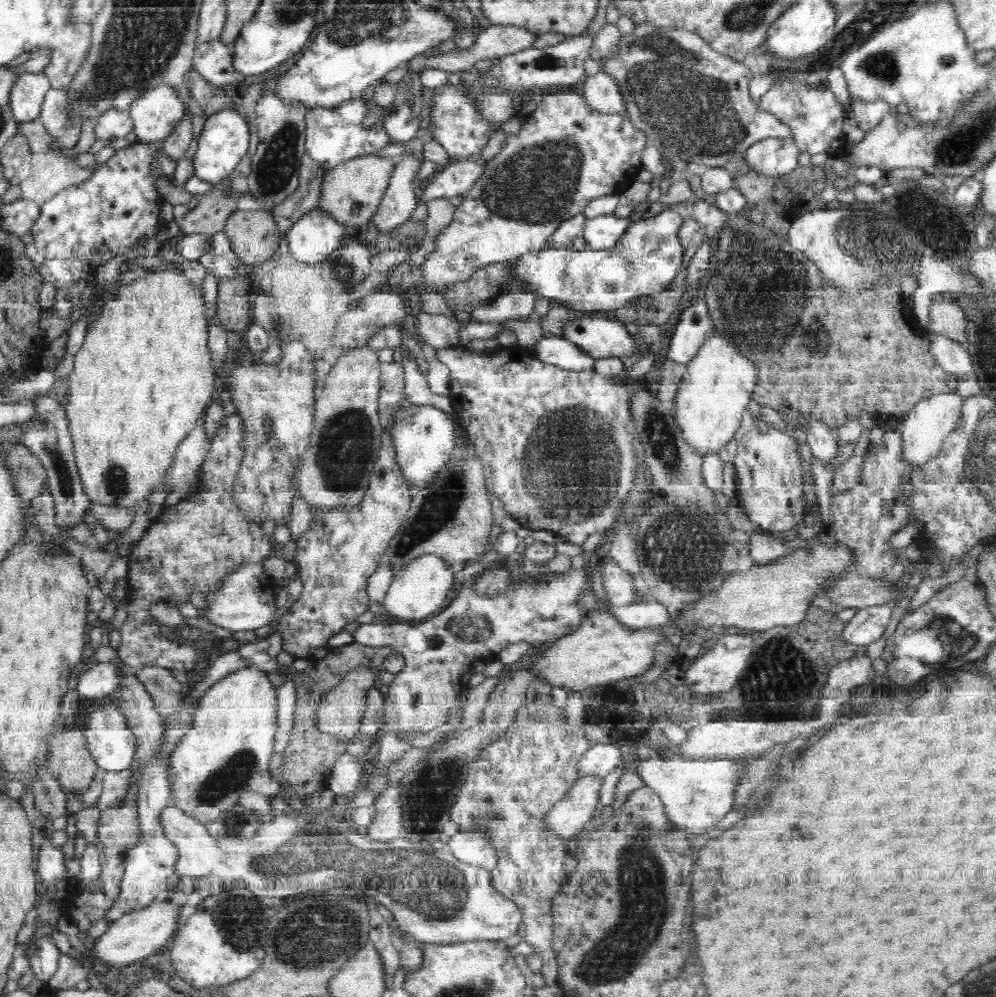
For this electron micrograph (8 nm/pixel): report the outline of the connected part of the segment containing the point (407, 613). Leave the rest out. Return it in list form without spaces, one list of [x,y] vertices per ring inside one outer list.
[[[428,553],[416,556],[402,564],[395,572],[388,592],[382,600],[384,607],[402,621],[424,619],[442,610],[442,603],[448,596],[448,590],[454,584],[454,571],[441,556]]]

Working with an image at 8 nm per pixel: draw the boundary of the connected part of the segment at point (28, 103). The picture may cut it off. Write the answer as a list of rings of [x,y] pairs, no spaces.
[[[27,72],[20,75],[10,97],[14,119],[17,122],[38,120],[45,94],[50,87],[50,79],[43,72]]]

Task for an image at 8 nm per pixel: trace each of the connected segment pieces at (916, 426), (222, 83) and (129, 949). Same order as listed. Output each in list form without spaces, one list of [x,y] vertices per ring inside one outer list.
[[[958,390],[942,392],[920,400],[902,420],[901,433],[906,459],[914,463],[924,463],[937,456],[946,437],[958,426],[966,397]]]
[[[221,38],[200,41],[194,51],[194,69],[216,86],[238,89],[241,80],[232,64],[233,52],[232,45]]]
[[[167,899],[164,901],[154,900],[146,908],[125,914],[111,921],[108,928],[100,936],[94,938],[96,940],[92,942],[90,956],[100,964],[119,968],[160,954],[166,950],[180,916],[177,907],[176,904]]]

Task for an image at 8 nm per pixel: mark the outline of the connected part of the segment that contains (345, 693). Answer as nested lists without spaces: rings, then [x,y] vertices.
[[[354,664],[354,668],[346,673],[342,682],[327,692],[320,701],[317,708],[317,716],[320,731],[333,734],[336,737],[349,742],[357,733],[361,732],[360,718],[364,710],[364,700],[370,686],[374,684],[374,679],[378,677],[378,670],[365,664]]]

